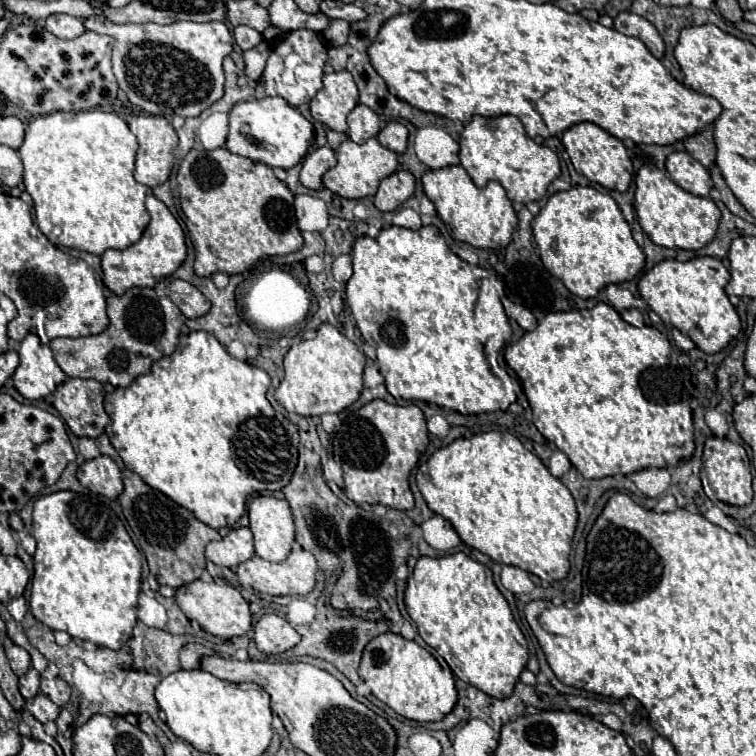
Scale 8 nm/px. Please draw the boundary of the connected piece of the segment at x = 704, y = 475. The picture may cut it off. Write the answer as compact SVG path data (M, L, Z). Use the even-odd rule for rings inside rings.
M709 436L704 443L700 479L703 491L713 502L721 501L731 506L747 506L753 500L751 462L745 448L727 438Z

